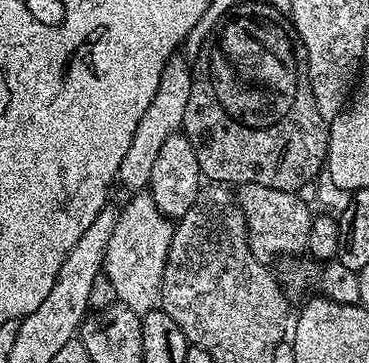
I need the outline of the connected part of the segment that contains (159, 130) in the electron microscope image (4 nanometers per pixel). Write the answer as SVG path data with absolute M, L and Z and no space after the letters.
M175 56L164 68L160 76L160 86L156 88L156 96L152 96L152 104L148 104L148 112L140 116L140 124L136 124L136 136L124 156L124 164L120 164L117 181L127 186L127 191L142 192L149 187L152 168L156 164L156 156L160 148L164 148L164 140L168 136L179 133L184 120L184 108L188 108L188 96L192 92L192 66L182 56Z

